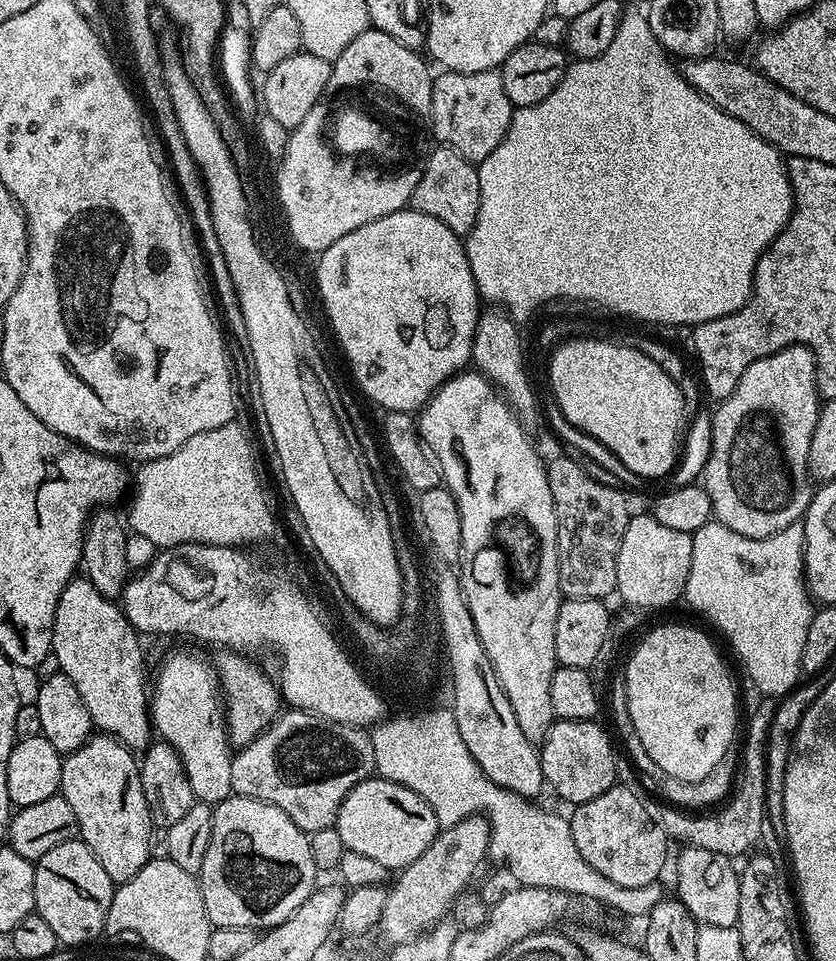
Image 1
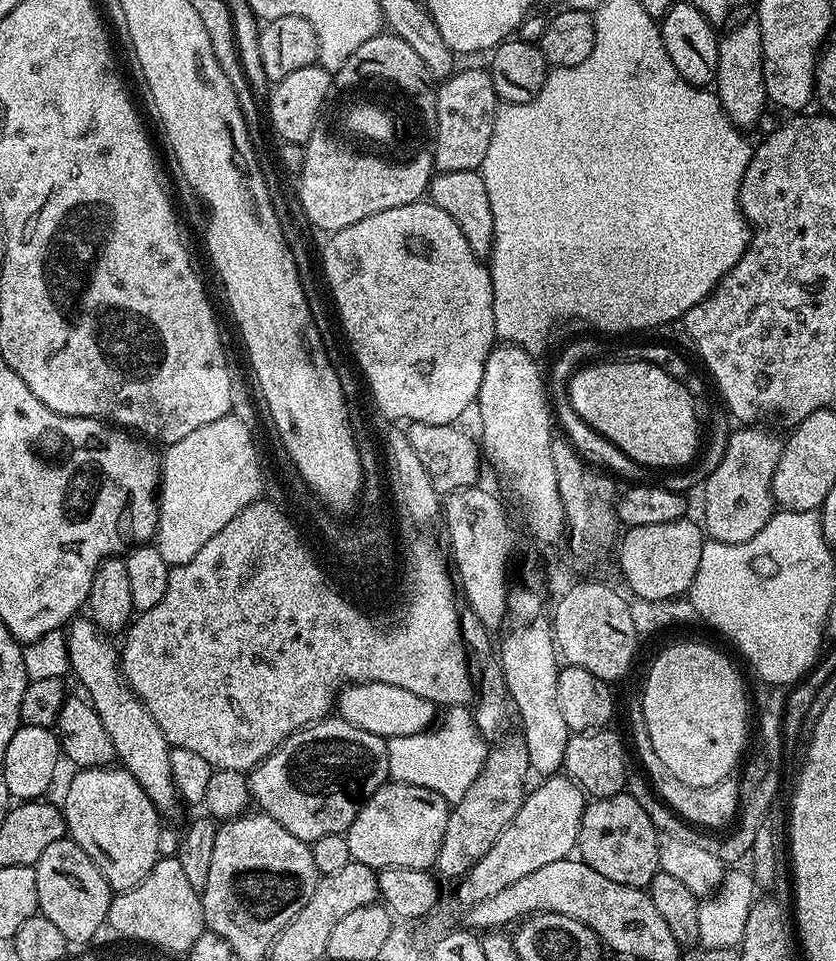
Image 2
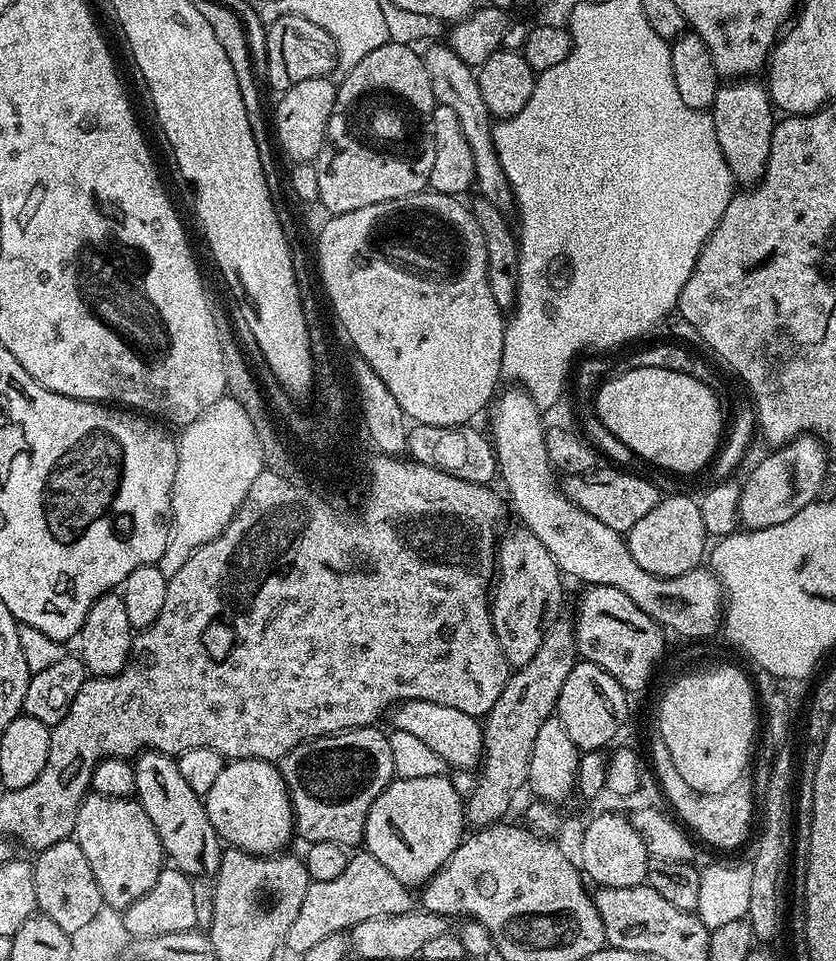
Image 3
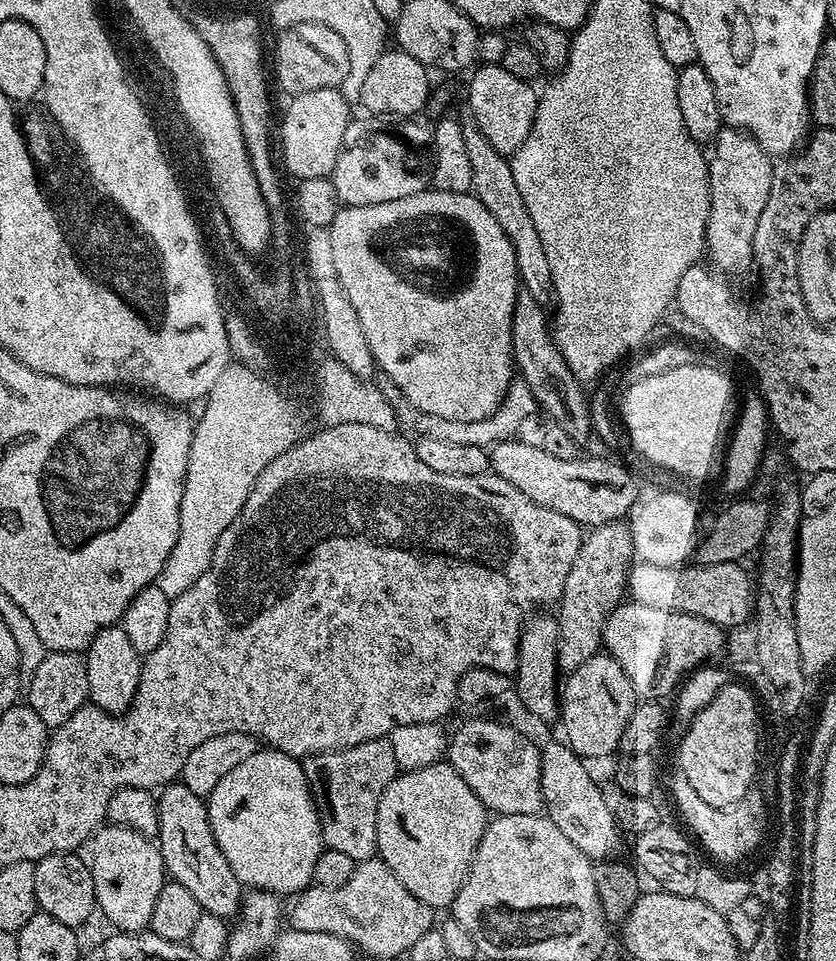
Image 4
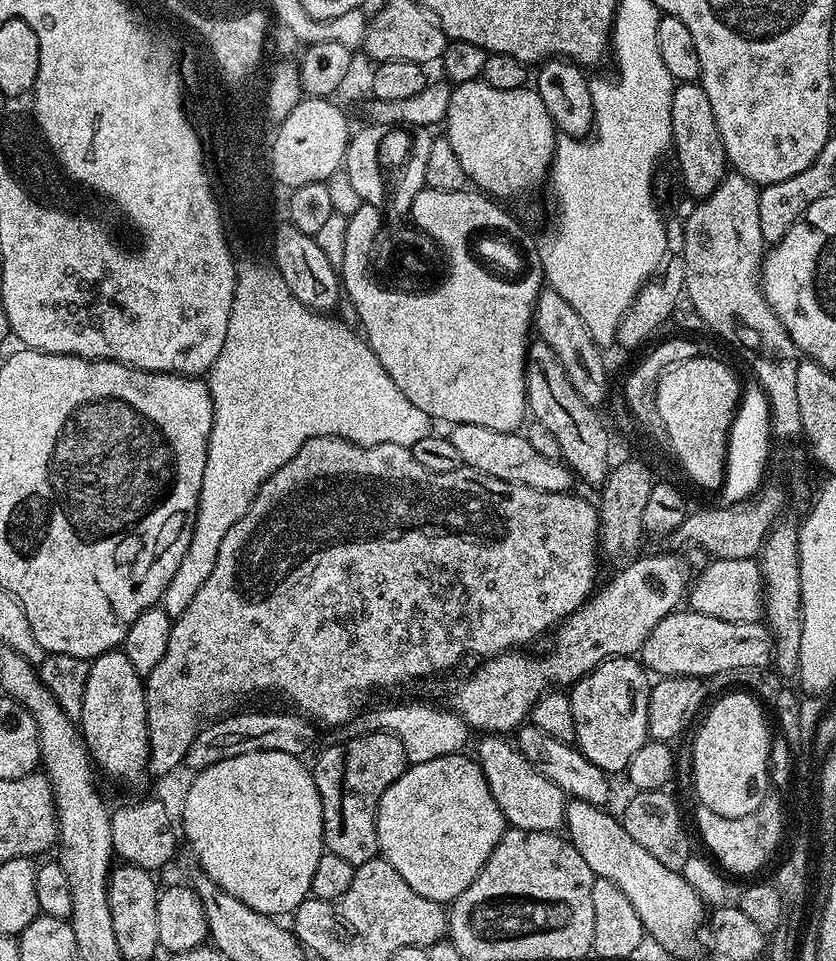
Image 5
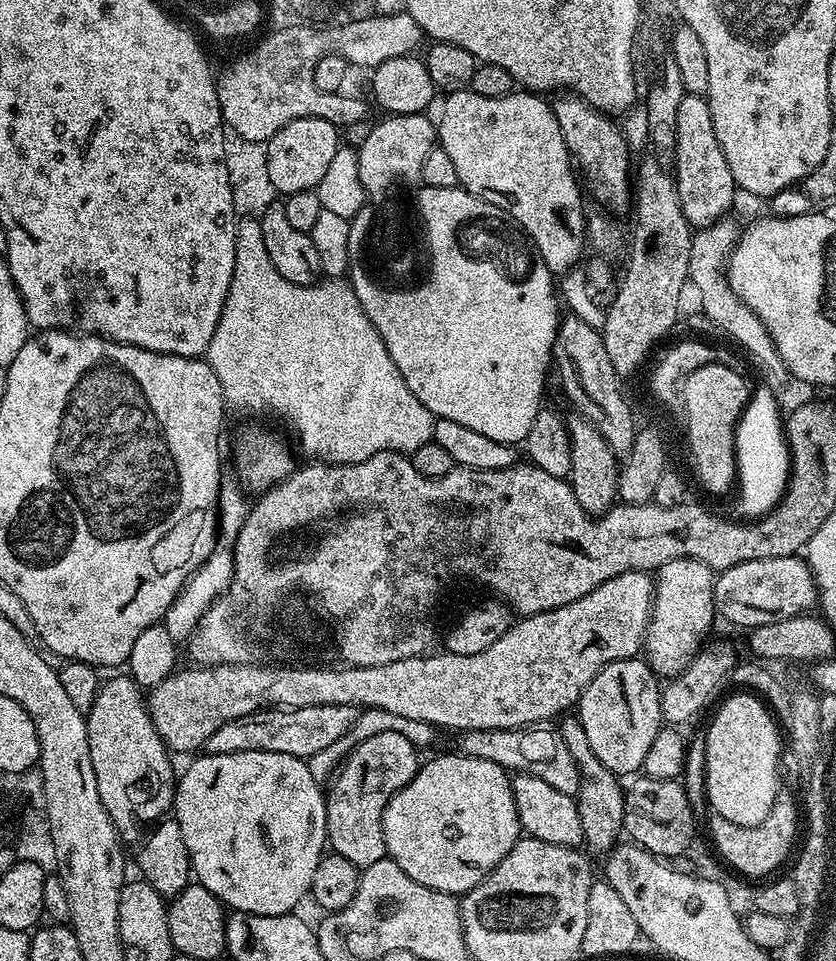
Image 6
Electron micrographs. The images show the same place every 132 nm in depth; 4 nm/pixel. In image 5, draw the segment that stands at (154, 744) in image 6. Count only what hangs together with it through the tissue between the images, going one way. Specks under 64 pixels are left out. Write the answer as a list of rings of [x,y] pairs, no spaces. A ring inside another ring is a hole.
[[[123,650],[107,652],[91,661],[78,727],[99,771],[101,768],[110,779],[122,784],[143,782],[144,771],[147,773],[150,768],[146,684]]]

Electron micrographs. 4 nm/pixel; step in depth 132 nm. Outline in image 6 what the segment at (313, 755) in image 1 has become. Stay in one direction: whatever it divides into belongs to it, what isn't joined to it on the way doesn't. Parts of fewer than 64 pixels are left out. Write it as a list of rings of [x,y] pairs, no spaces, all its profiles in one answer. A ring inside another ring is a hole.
[[[383,732],[382,734],[374,734],[374,738],[366,738],[366,742],[362,742],[351,752],[344,761],[342,767],[337,771],[334,779],[331,781],[332,793],[329,791],[326,796],[328,806],[328,838],[327,843],[330,845],[331,851],[335,855],[346,858],[346,862],[354,862],[354,866],[358,869],[369,868],[374,866],[374,862],[385,859],[388,856],[388,847],[384,841],[384,811],[390,802],[390,798],[394,798],[394,794],[398,794],[398,790],[402,790],[416,776],[422,763],[422,756],[419,756],[417,745],[410,742],[410,738],[402,738],[402,734],[394,734],[393,732]]]

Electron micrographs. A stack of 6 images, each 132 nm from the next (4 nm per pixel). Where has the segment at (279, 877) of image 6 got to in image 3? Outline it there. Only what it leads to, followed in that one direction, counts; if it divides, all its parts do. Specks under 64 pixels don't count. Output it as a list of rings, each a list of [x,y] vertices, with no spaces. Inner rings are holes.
[[[234,760],[225,763],[222,774],[218,774],[214,786],[210,786],[202,799],[210,822],[225,845],[241,848],[251,856],[275,856],[287,849],[284,847],[287,846],[288,839],[293,839],[294,821],[288,787],[279,767],[271,760]]]

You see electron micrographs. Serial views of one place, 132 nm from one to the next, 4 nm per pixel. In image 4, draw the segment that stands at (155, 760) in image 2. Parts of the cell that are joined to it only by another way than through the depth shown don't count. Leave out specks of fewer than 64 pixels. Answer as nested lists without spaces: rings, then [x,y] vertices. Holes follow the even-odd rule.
[[[173,782],[159,793],[158,822],[158,843],[167,875],[175,883],[186,886],[203,911],[225,918],[235,917],[242,908],[242,885],[234,870],[230,870],[230,862],[226,862],[222,850],[218,850],[208,821],[207,803],[198,794],[186,790],[184,784]]]

